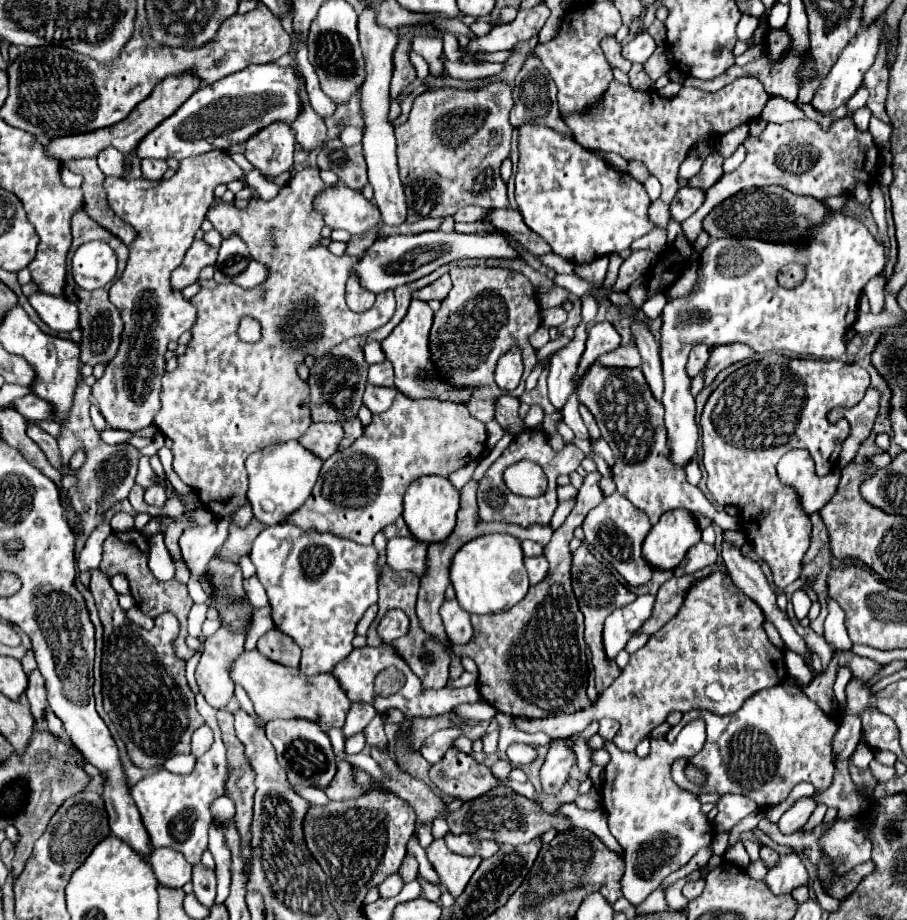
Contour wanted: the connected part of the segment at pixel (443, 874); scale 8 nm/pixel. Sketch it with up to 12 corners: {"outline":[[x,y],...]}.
{"outline":[[432,842],[430,864],[454,898],[464,892],[482,860]]}

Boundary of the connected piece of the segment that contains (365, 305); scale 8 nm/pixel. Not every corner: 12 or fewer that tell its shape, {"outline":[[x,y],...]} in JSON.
{"outline":[[359,281],[347,282],[345,298],[352,311],[362,313],[374,305],[376,295]]}

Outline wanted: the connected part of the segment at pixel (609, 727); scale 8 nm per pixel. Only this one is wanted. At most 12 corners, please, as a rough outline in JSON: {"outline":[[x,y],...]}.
{"outline":[[608,718],[600,720],[598,734],[604,740],[616,736],[620,724]]}

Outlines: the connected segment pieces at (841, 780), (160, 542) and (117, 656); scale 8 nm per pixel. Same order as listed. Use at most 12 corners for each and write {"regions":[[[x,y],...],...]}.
{"regions":[[[848,760],[834,772],[834,784],[816,794],[838,810],[838,818],[852,818],[868,808],[856,790]],[[164,536],[150,538],[150,570],[158,580],[174,578]],[[98,568],[102,696],[130,760],[160,768],[204,726],[172,612],[144,630]]]}

